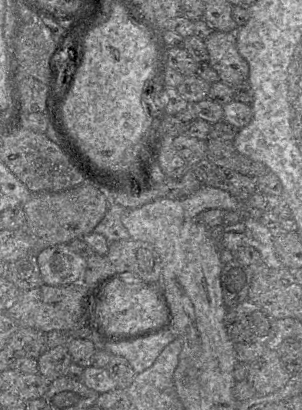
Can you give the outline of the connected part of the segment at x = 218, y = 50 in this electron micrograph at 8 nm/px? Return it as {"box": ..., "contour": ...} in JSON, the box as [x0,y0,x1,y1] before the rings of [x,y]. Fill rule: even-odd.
{"box":[205,30,249,86],"contour":[[[215,30],[205,38],[205,44],[208,63],[218,73],[222,82],[235,86],[247,80],[249,67],[237,49],[236,32]]]}

